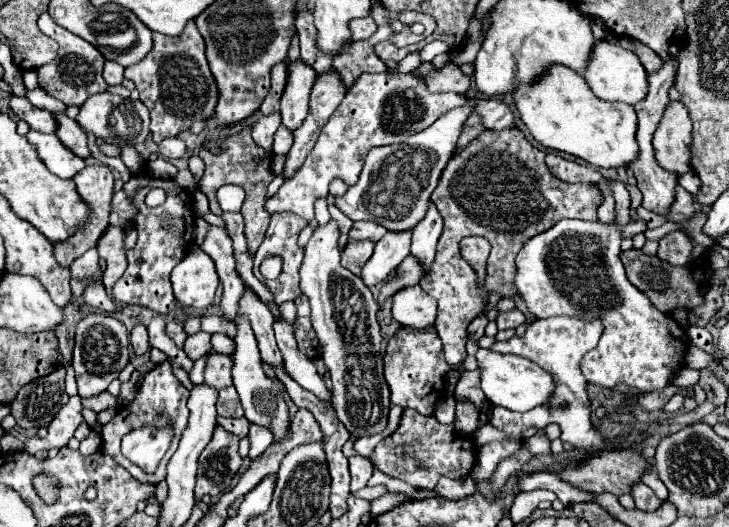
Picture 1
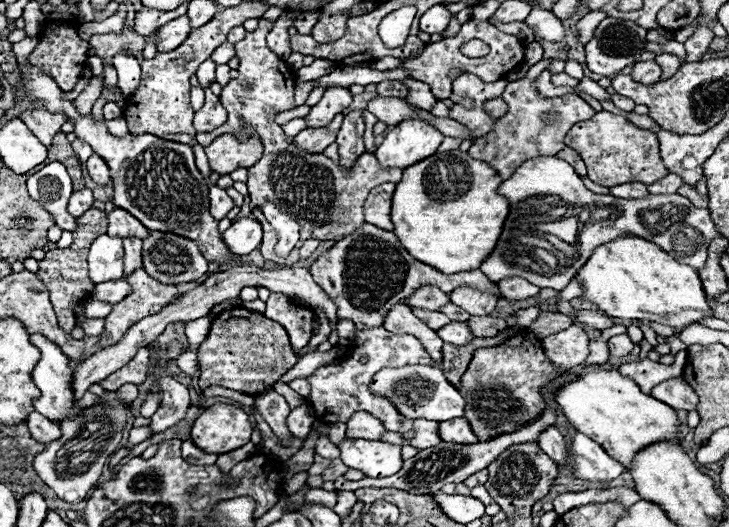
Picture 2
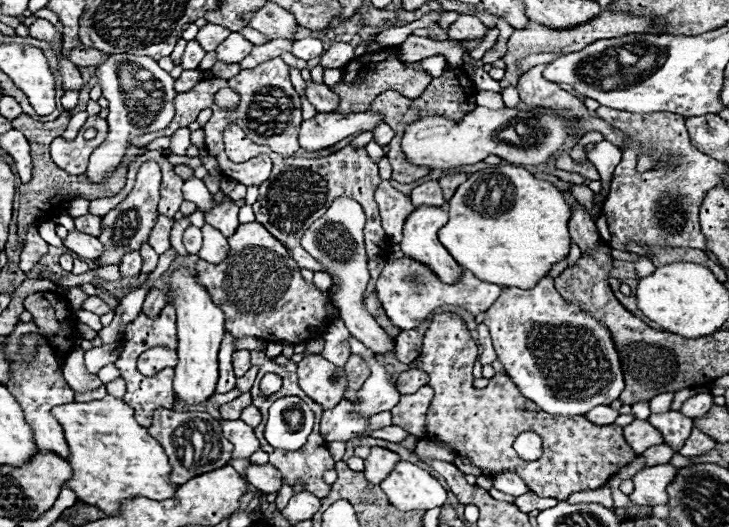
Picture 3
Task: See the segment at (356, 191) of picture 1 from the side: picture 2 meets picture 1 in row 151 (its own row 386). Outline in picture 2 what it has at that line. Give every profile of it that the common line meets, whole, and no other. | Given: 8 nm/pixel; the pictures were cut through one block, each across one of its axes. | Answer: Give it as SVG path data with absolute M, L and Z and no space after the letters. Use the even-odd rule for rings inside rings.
M402 366L402 368L382 368L370 384L372 392L378 392L386 396L400 412L414 420L414 418L426 418L426 420L438 420L446 422L452 418L464 416L466 400L458 392L456 386L452 386L440 368L434 366Z

